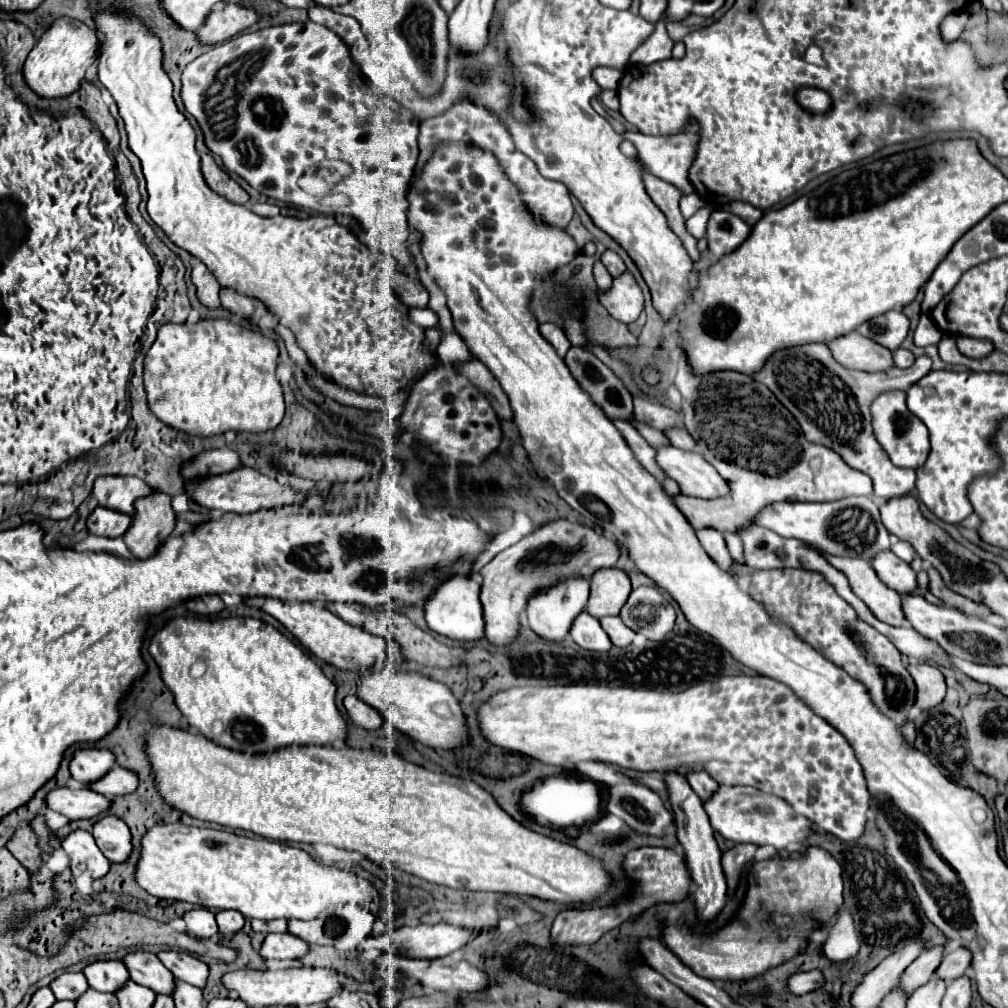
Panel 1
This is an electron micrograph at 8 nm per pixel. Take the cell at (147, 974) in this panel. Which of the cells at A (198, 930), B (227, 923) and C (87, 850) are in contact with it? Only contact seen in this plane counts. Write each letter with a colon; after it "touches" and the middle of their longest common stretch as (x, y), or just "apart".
A: apart
B: apart
C: apart

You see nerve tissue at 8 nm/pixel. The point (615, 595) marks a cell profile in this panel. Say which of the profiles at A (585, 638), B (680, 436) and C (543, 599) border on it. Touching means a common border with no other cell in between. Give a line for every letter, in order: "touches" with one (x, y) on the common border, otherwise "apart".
A: touches (591, 615)
B: apart
C: touches (588, 594)

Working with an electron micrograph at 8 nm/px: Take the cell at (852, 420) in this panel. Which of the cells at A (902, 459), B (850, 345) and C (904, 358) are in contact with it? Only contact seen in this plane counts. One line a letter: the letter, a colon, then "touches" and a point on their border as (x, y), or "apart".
A: touches (875, 433)
B: touches (855, 369)
C: touches (906, 367)

